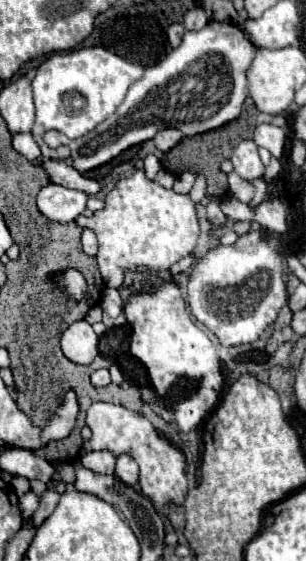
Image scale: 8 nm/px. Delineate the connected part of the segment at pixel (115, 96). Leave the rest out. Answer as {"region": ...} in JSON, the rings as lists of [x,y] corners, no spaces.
{"region":[[[83,47],[62,53],[51,54],[45,63],[39,65],[37,75],[33,79],[33,101],[37,109],[35,125],[31,129],[37,145],[45,159],[67,159],[69,147],[51,149],[43,141],[43,135],[51,129],[61,131],[69,139],[77,139],[93,131],[99,123],[103,123],[113,111],[121,105],[127,95],[127,89],[139,81],[143,75],[143,67],[131,61],[121,59],[119,55],[103,49],[103,47]]]}

